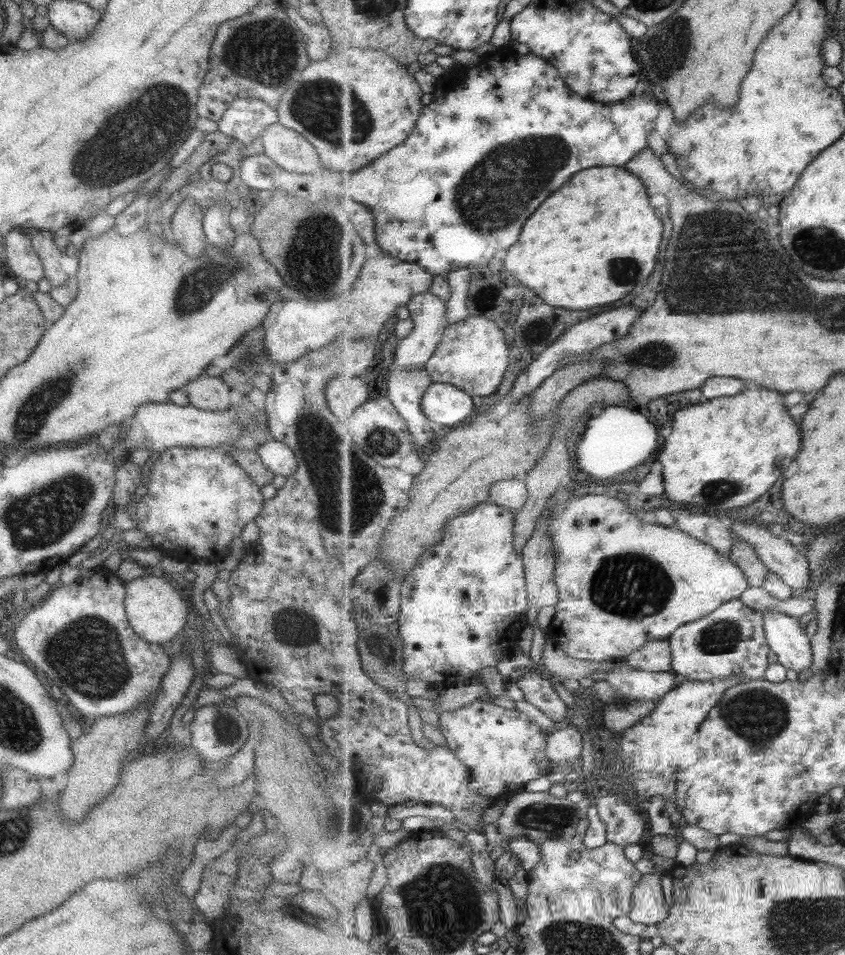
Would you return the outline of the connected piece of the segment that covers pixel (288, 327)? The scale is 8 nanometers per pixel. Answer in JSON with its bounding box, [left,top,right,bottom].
[263,253,434,363]

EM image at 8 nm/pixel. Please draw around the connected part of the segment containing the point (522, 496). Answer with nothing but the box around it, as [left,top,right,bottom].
[488,478,528,514]

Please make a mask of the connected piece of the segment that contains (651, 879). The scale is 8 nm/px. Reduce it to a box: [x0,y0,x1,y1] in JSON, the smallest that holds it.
[630,854,675,925]

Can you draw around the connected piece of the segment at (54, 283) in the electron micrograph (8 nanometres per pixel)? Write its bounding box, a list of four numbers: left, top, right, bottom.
[30,230,69,287]

